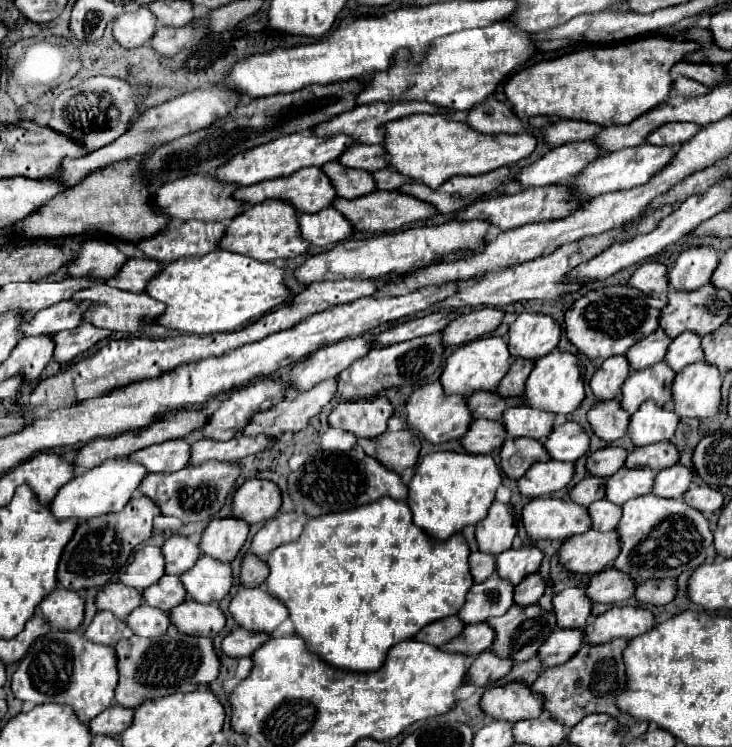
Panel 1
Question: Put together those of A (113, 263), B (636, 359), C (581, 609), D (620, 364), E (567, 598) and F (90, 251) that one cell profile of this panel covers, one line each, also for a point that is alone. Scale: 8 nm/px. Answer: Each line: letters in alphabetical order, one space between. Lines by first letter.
A F
B
C E
D

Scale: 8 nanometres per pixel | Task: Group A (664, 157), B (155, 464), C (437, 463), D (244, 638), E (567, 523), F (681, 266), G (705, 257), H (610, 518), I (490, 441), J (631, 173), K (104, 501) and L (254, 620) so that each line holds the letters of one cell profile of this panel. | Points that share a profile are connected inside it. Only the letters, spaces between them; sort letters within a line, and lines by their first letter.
A J
B
C
D
E
F G
H
I
K
L

